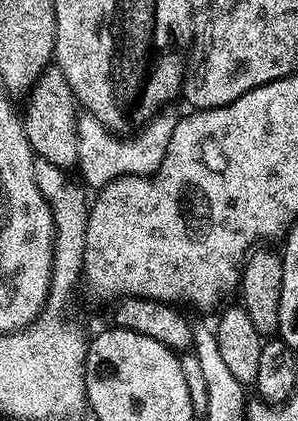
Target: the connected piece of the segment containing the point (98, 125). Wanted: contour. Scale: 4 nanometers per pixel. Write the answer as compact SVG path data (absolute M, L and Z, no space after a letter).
M172 108L162 109L157 115L133 134L120 135L111 132L109 128L90 113L79 115L77 124L77 169L80 170L83 183L94 190L100 190L104 185L122 176L143 176L153 175L163 161L167 153L168 143L172 140L172 133L178 125L179 115L172 111Z

